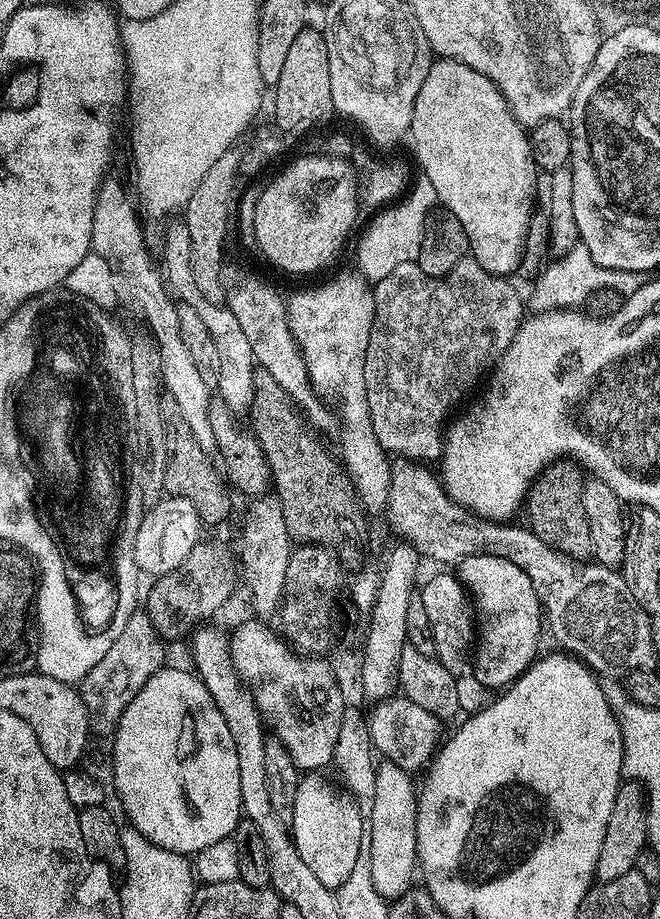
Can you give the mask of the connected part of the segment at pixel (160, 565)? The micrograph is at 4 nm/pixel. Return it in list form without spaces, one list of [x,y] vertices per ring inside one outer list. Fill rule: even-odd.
[[[168,496],[157,502],[153,508],[149,507],[140,519],[138,534],[134,538],[134,562],[145,577],[155,578],[170,574],[194,550],[194,546],[201,539],[202,525],[200,515],[186,502],[186,498]]]

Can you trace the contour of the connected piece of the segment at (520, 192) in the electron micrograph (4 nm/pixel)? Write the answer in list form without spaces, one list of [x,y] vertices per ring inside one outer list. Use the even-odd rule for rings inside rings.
[[[433,59],[430,66],[430,74],[426,74],[426,82],[422,82],[422,88],[418,92],[417,101],[414,102],[413,120],[410,131],[412,148],[416,151],[417,162],[424,167],[421,168],[422,174],[426,178],[430,178],[430,186],[434,186],[437,201],[443,207],[449,208],[454,214],[454,218],[458,218],[458,222],[462,222],[462,226],[466,230],[471,259],[477,260],[486,271],[495,276],[508,278],[513,275],[511,272],[515,273],[519,269],[520,259],[524,256],[526,234],[532,221],[532,209],[536,207],[536,173],[538,169],[532,157],[532,147],[528,138],[529,133],[526,131],[524,125],[516,121],[514,114],[508,109],[506,98],[500,93],[498,86],[494,86],[494,82],[490,78],[478,74],[478,70],[470,70],[470,66],[466,66],[454,59]]]

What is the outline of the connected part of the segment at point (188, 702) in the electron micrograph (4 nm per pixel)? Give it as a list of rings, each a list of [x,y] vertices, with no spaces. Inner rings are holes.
[[[165,666],[159,672],[155,672],[150,682],[146,682],[146,686],[142,686],[142,690],[134,694],[130,706],[126,706],[112,742],[112,780],[116,783],[116,796],[120,799],[125,814],[128,815],[127,823],[136,828],[138,834],[154,842],[154,846],[162,846],[162,850],[181,854],[195,854],[206,850],[206,846],[214,846],[214,842],[229,839],[236,831],[236,823],[242,818],[240,806],[242,790],[238,786],[238,753],[234,751],[234,738],[230,738],[230,726],[226,726],[226,718],[222,718],[222,710],[218,710],[214,698],[210,698],[210,690],[206,690],[206,686],[195,671],[183,672],[180,668]]]

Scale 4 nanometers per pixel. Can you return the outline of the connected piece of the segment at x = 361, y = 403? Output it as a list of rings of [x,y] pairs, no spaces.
[[[359,271],[344,272],[341,276],[333,278],[329,284],[324,284],[321,288],[308,288],[305,292],[296,292],[291,297],[287,297],[288,305],[288,325],[294,338],[296,339],[296,347],[300,349],[300,354],[304,359],[306,370],[308,371],[308,383],[312,385],[313,391],[317,396],[329,405],[331,403],[336,407],[336,412],[340,415],[340,456],[343,467],[346,469],[347,475],[351,477],[350,483],[358,493],[358,500],[365,509],[368,508],[372,512],[376,512],[385,507],[388,502],[388,488],[392,485],[392,466],[390,463],[389,453],[384,451],[383,446],[378,442],[378,434],[374,434],[374,426],[370,422],[370,402],[366,402],[366,378],[364,377],[364,367],[366,366],[366,346],[370,342],[370,330],[374,322],[374,310],[376,309],[376,294],[373,285],[360,274]]]

